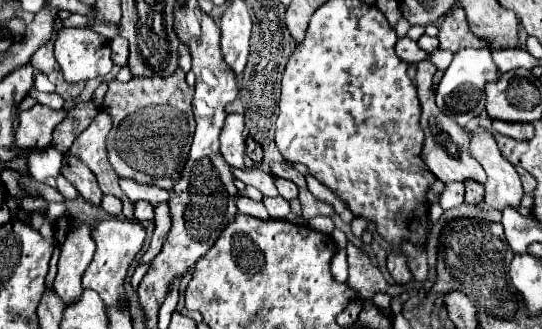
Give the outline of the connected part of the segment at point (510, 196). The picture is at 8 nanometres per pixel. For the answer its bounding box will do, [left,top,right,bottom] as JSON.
[471,127,523,211]

